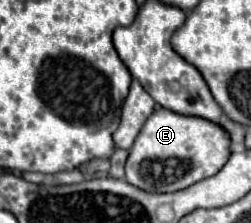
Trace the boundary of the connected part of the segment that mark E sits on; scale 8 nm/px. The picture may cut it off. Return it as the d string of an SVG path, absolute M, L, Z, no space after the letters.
M158 108L142 126L126 162L126 180L146 192L176 192L204 178L210 178L230 158L230 134L220 124L198 120L198 116L178 116L168 108Z

